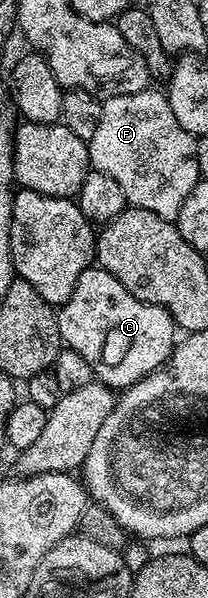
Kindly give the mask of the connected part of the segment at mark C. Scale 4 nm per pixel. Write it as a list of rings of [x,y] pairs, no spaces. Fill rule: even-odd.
[[[98,267],[85,270],[81,279],[77,279],[73,295],[69,295],[67,302],[58,306],[57,316],[64,346],[77,351],[77,355],[89,363],[92,374],[115,391],[128,389],[148,373],[164,368],[170,362],[177,344],[177,326],[165,307],[137,299],[116,277]]]

